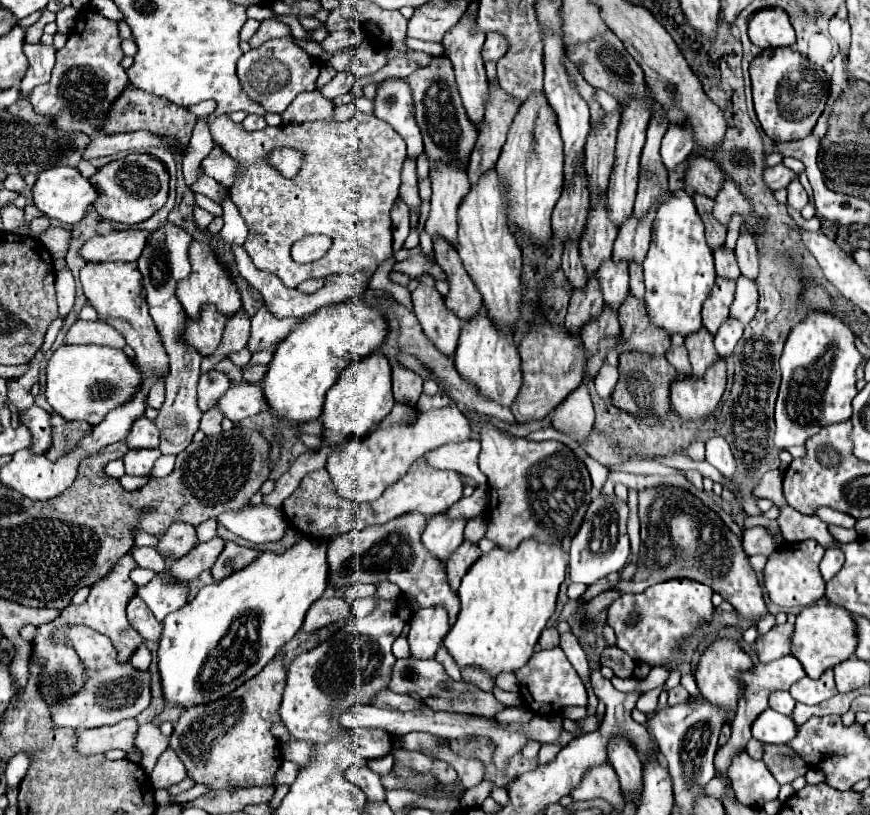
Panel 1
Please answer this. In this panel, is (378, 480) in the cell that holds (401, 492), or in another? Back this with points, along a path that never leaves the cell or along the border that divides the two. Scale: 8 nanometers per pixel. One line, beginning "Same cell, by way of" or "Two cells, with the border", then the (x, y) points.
Two cells, with the border (325, 467), (337, 492), (341, 496), (358, 503), (373, 502), (373, 500), (380, 498), (389, 486), (401, 480), (415, 460), (423, 457)

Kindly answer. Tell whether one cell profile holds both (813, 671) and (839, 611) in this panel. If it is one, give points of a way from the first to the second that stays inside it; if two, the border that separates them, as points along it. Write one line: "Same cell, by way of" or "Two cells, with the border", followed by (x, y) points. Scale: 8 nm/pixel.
Same cell, by way of (818, 657)

